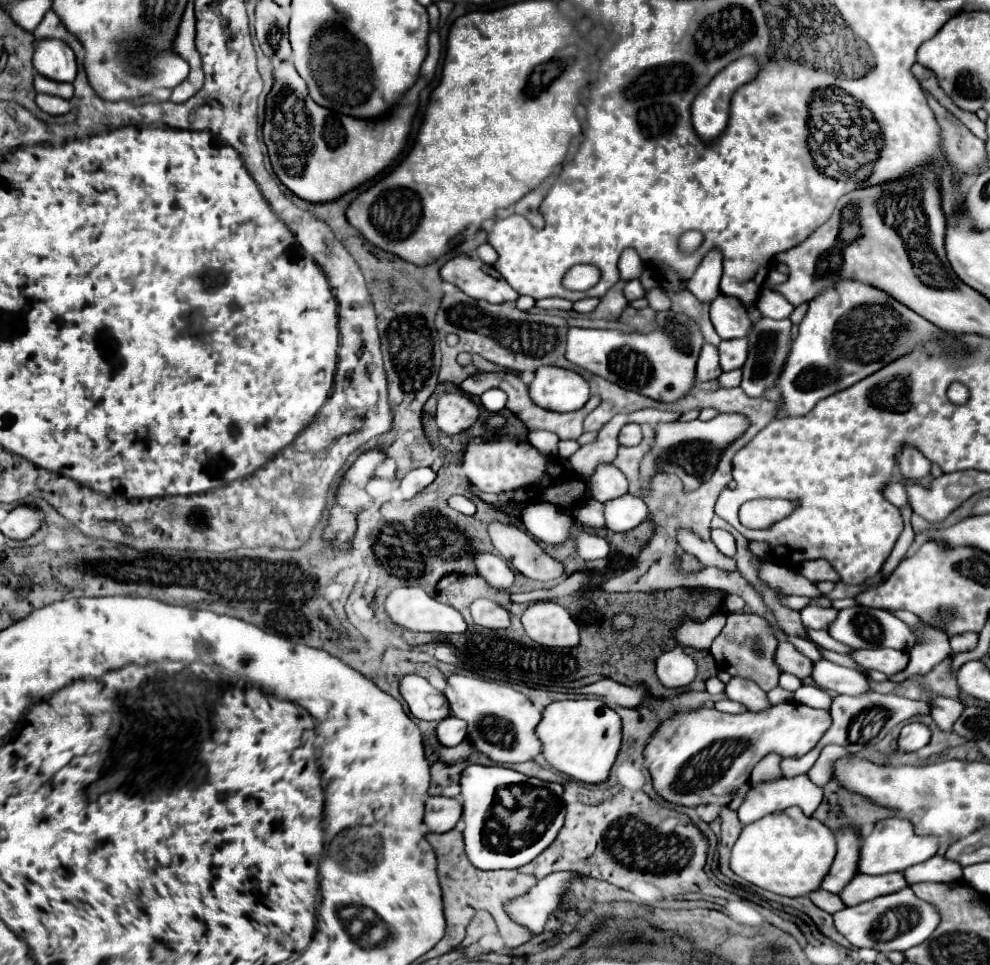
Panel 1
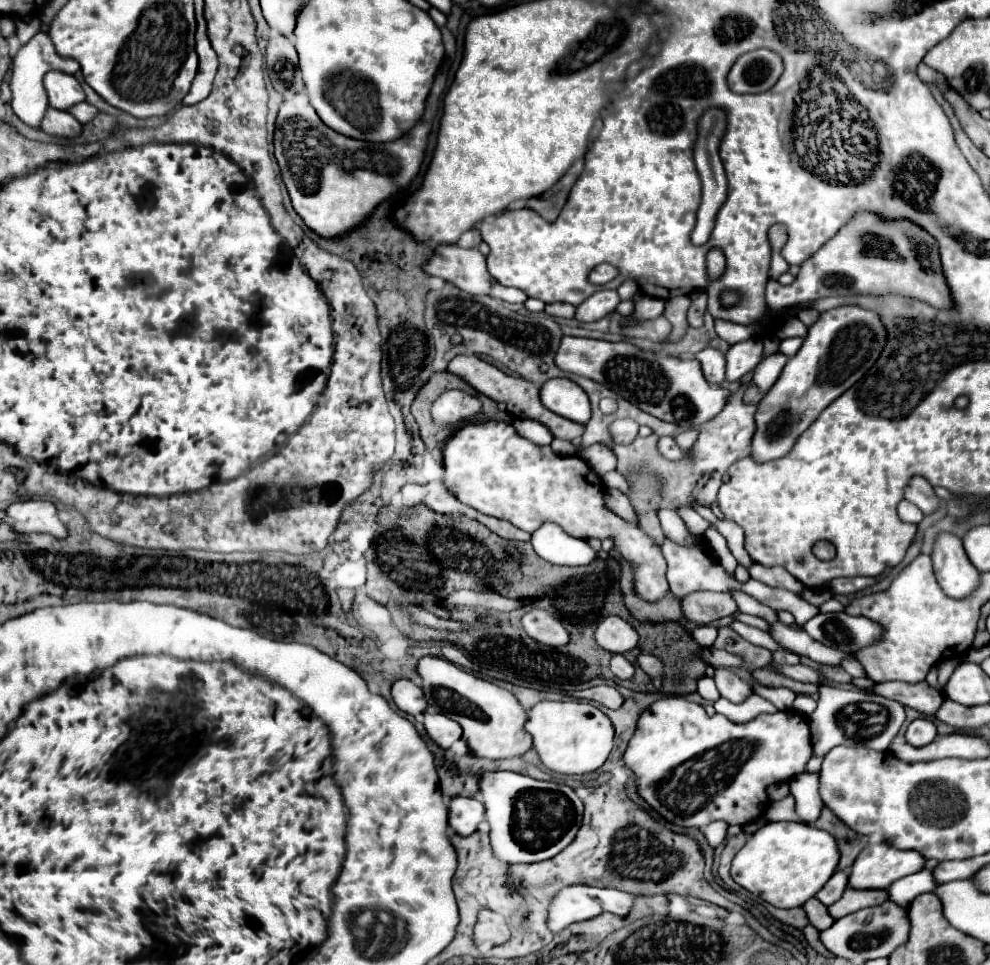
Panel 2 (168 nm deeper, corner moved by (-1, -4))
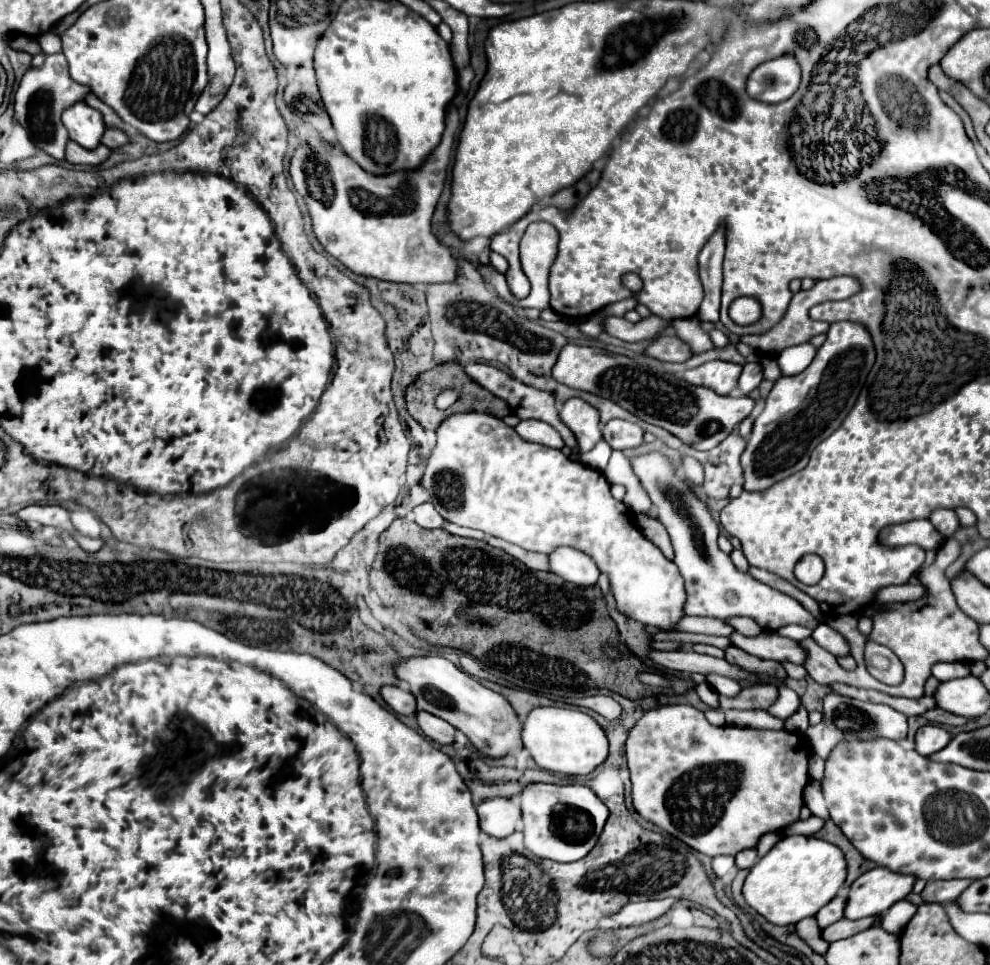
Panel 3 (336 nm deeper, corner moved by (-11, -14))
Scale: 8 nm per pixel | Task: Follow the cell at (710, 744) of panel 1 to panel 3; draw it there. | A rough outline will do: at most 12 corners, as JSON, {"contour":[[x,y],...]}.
{"contour":[[649,709],[635,811],[717,857],[799,819],[799,733]]}

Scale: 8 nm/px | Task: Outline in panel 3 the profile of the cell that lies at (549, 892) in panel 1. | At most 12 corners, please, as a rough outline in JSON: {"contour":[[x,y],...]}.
{"contour":[[677,899],[629,903],[609,917],[609,929],[661,917]]}

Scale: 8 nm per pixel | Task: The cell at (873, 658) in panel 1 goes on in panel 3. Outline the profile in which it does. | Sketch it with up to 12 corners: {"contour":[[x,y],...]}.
{"contour":[[733,631],[733,647],[761,659],[799,663],[797,641],[763,631],[757,637]]}

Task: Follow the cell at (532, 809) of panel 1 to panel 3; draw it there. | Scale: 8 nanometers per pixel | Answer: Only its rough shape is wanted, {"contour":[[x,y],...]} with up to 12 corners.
{"contour":[[587,785],[521,793],[525,849],[583,859],[609,809]]}

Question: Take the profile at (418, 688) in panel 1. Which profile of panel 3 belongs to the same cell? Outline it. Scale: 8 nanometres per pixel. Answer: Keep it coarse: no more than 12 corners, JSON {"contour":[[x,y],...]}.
{"contour":[[395,685],[381,687],[383,701],[401,715],[415,715],[415,697]]}

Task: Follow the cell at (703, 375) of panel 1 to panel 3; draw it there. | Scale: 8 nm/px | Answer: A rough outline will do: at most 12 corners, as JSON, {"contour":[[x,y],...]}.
{"contour":[[709,361],[685,371],[681,379],[729,395],[741,365]]}

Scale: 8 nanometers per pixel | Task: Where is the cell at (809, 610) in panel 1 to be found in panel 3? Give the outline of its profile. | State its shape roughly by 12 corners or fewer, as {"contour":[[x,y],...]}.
{"contour":[[663,453],[631,457],[667,527],[687,615],[761,629],[817,619],[735,569],[707,503]]}

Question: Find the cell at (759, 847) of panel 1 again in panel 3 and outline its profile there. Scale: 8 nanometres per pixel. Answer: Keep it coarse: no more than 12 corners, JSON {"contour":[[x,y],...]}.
{"contour":[[787,835],[743,895],[773,925],[813,917],[845,881],[843,851]]}

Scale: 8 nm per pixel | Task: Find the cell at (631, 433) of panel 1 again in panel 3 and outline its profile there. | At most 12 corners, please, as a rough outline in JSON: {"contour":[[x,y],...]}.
{"contour":[[611,419],[603,439],[611,449],[643,443],[643,429],[631,421]]}

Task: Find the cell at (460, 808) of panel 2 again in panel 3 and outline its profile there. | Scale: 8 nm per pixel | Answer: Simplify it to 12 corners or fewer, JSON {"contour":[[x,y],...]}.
{"contour":[[495,797],[477,807],[481,829],[507,837],[521,825],[519,803]]}

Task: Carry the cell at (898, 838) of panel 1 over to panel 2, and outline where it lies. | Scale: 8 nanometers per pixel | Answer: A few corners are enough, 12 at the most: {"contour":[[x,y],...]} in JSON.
{"contour":[[867,845],[849,869],[855,889],[889,889],[921,871],[921,853]]}

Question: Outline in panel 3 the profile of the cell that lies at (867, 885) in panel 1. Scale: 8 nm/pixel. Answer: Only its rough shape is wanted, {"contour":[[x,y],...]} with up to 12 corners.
{"contour":[[875,917],[859,921],[841,919],[821,931],[827,943],[847,939],[865,931],[875,923]]}

